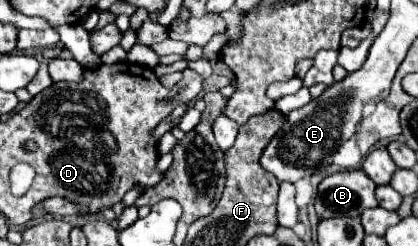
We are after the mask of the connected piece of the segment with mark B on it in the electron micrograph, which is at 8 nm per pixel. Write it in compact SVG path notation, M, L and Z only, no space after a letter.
M363 169L327 175L315 199L317 215L321 219L359 217L365 209L377 207L375 187Z

